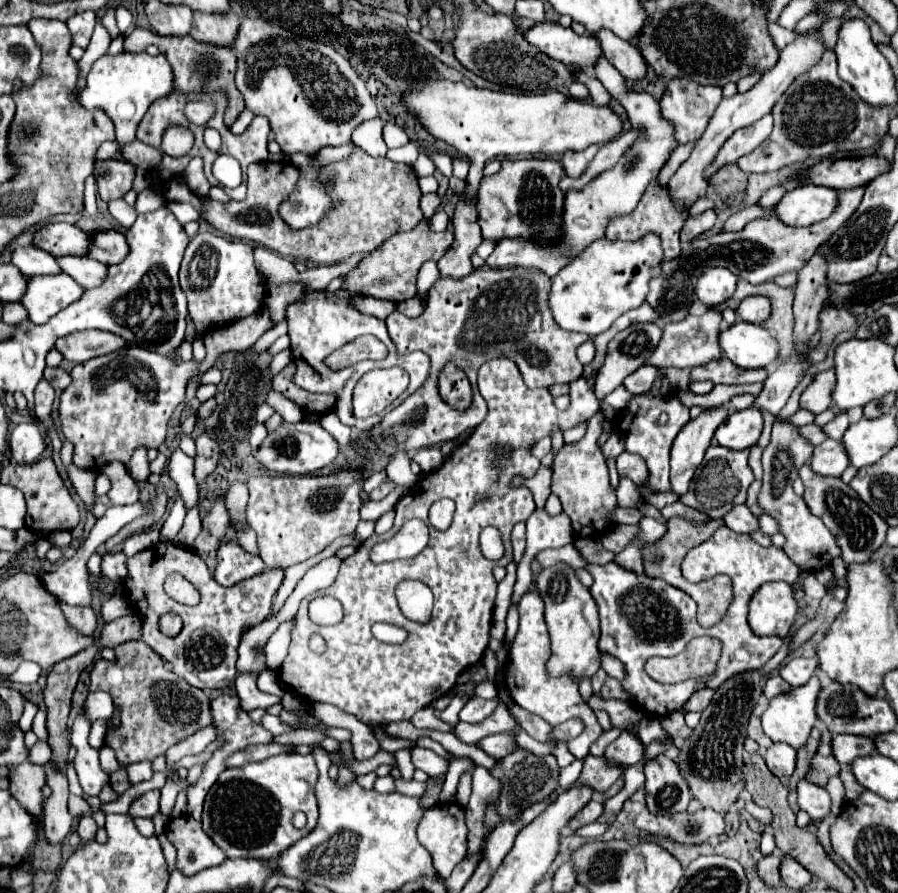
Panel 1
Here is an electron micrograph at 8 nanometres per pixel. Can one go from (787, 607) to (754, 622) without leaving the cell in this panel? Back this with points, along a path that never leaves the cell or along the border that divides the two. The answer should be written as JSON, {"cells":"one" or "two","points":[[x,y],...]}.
{"cells":"one","points":[[771,610]]}

